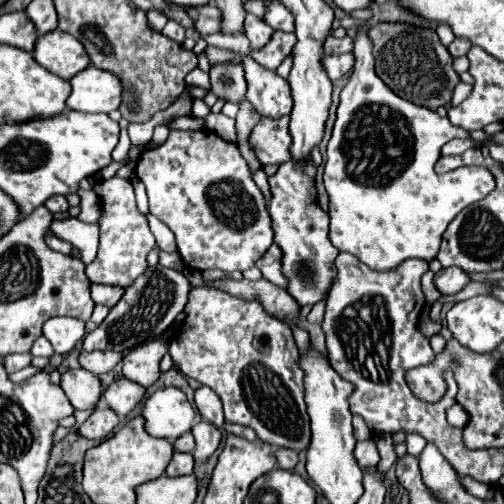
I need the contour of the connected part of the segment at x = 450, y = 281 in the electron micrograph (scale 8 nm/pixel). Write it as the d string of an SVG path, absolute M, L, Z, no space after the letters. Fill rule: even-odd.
M448 267L442 269L440 273L436 273L434 277L434 285L442 295L456 295L458 291L462 291L466 285L470 283L470 277L466 271L462 271L460 267Z

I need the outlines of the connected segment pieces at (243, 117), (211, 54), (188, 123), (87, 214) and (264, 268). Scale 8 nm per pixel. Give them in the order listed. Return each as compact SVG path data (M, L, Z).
M242 101L238 117L236 117L236 129L238 129L238 149L244 155L244 159L248 161L250 169L256 171L260 167L260 163L256 161L256 157L252 157L252 149L248 149L248 133L252 131L254 123L258 121L258 117L252 113L252 107L248 105L248 101Z
M208 45L205 49L210 65L224 63L224 61L236 61L242 65L242 56L237 53Z
M182 116L173 120L170 124L170 129L180 130L200 130L205 128L205 123L202 118Z
M78 189L78 195L80 195L80 199L82 199L82 211L80 211L80 215L78 215L78 219L80 221L86 221L86 223L96 223L98 225L98 221L100 221L100 201L96 199L96 197L92 197L92 191L82 191L82 189Z
M272 245L256 263L256 267L262 271L262 275L272 281L274 285L282 285L286 287L286 281L284 281L284 275L280 273L280 249L278 245Z

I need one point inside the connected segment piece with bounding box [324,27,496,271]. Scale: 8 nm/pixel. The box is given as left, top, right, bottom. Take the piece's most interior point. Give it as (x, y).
(386, 203)

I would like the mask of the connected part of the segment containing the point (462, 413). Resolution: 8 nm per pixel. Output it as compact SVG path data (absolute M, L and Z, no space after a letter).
M455 403L447 409L446 419L451 426L464 428L468 422L468 414L459 403Z

